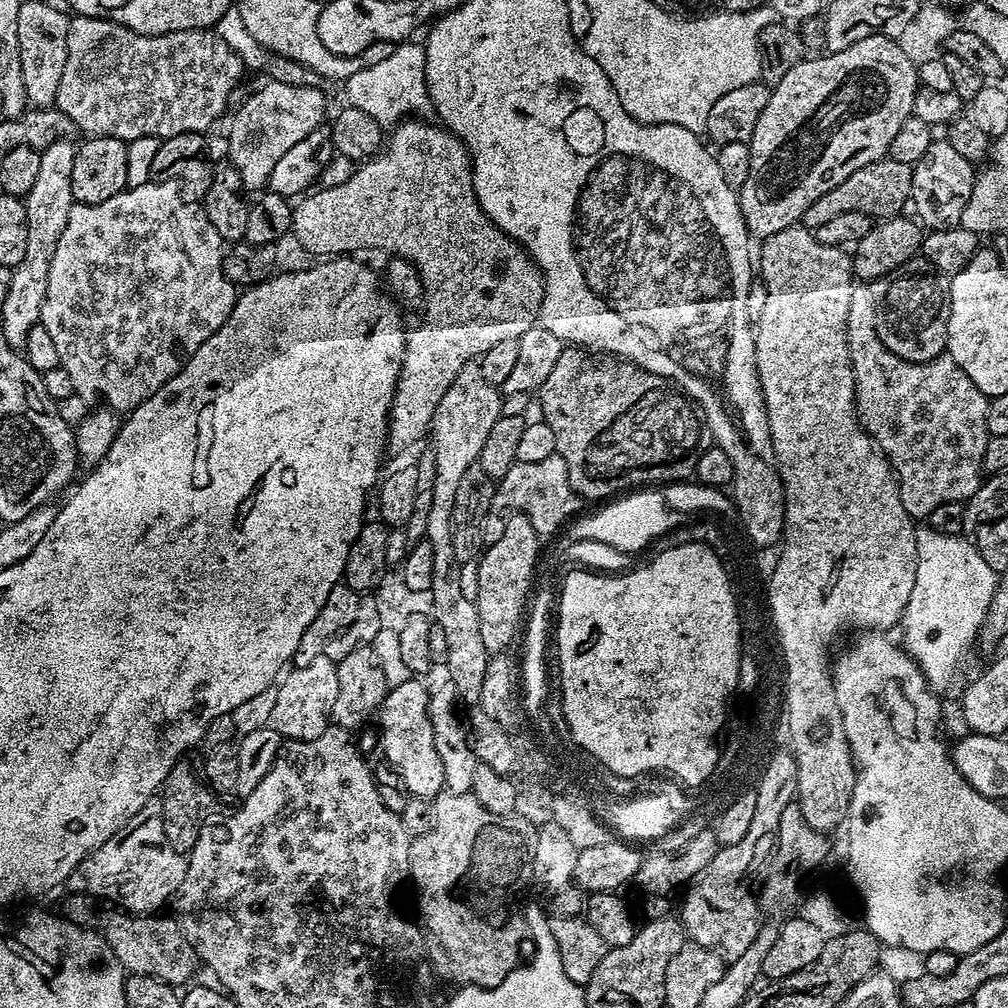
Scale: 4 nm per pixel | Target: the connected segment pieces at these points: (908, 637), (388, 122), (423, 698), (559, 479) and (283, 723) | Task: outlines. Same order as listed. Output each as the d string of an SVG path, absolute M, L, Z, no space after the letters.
M927 526L917 527L916 530L916 585L902 617L902 644L908 655L916 661L916 665L924 671L929 685L936 690L941 690L940 688L951 682L960 659L967 654L972 643L977 643L988 607L996 593L997 572L986 566L986 561L982 559L982 554L978 554L975 543L971 539L964 539L963 535L938 534Z
M397 43L394 54L385 61L375 66L357 67L355 71L349 74L344 84L347 107L370 114L381 128L388 130L409 118L424 118L432 112L432 99L426 82L426 54L419 43Z
M410 678L401 684L391 685L384 701L380 703L380 744L384 747L385 758L396 767L397 774L414 795L436 796L445 791L442 758L438 758L438 749L434 747L434 730L430 726L430 692L416 680L419 679Z
M545 458L543 462L517 462L510 465L498 482L495 503L499 507L501 504L506 510L505 513L530 516L533 524L537 526L543 526L547 520L552 524L564 526L580 512L578 510L582 500L570 486L566 462L562 461L562 466L552 466L548 464L548 458Z
M314 658L314 662L306 666L293 667L292 673L289 671L275 685L277 697L274 701L274 708L270 712L268 724L285 741L313 740L330 726L334 698L338 694L336 665L337 661L330 658Z

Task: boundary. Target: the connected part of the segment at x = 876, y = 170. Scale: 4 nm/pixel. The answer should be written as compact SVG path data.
M890 159L875 160L850 174L850 178L842 178L834 190L826 190L822 198L814 198L802 217L803 227L814 230L825 222L841 214L866 214L870 218L891 218L905 211L912 194L913 165L906 162L894 162Z

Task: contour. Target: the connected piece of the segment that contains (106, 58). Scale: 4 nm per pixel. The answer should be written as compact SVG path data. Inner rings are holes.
M73 15L66 34L66 70L58 82L55 107L85 137L109 136L121 142L159 136L169 140L178 134L207 133L207 128L223 114L232 100L236 83L246 75L242 58L216 36L215 31L182 30L157 36L139 36L113 20Z

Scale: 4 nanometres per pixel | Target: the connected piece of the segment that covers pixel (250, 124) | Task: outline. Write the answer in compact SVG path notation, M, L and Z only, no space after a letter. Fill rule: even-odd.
M264 84L244 105L228 132L228 156L230 164L240 172L243 187L263 189L270 178L270 170L278 166L278 158L290 150L290 146L298 146L298 142L309 139L312 132L324 120L324 96L316 88L307 88L304 84Z

